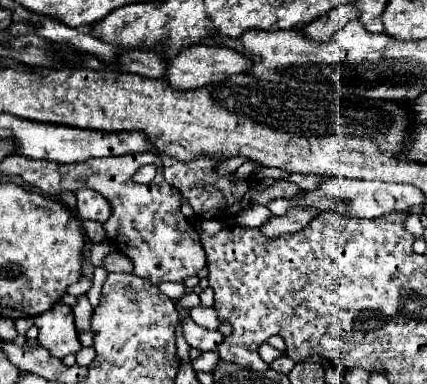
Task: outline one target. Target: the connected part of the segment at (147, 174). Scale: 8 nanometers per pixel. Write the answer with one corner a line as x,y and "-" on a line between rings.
146,165
141,167
133,176
134,181
141,184
152,182
156,175
157,168
154,165

